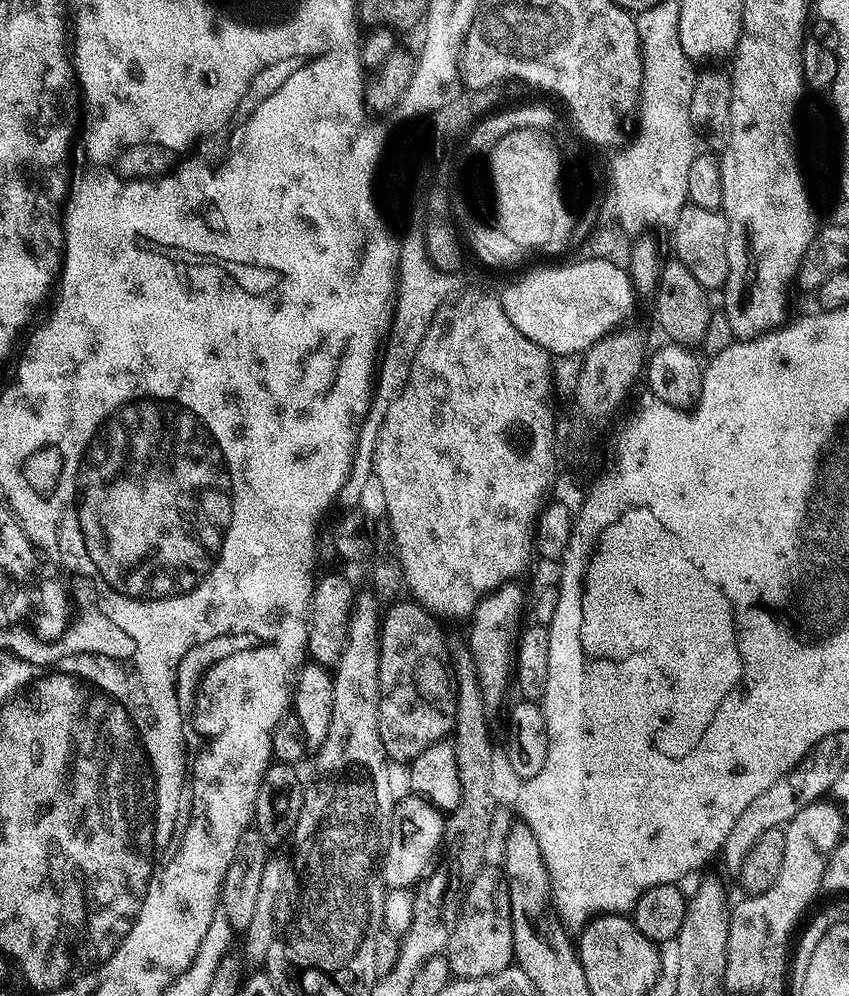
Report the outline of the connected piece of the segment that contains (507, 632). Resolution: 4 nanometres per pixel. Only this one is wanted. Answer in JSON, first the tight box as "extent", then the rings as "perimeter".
{"extent":[466,582,525,701],"perimeter":[[[507,582],[489,592],[476,603],[472,611],[466,639],[470,646],[470,654],[474,658],[474,666],[478,670],[478,682],[485,701],[500,700],[510,688],[514,676],[514,645],[521,631],[520,615],[525,615],[524,592],[519,583]]]}

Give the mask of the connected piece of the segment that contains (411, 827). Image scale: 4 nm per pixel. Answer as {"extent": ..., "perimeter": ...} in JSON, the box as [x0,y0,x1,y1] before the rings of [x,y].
{"extent":[378,794,445,889],"perimeter":[[[408,794],[408,797],[397,799],[392,811],[392,824],[388,828],[386,847],[382,852],[382,863],[378,868],[378,875],[385,889],[390,888],[412,888],[433,867],[438,853],[444,843],[445,817],[440,810],[433,807],[423,797]]]}

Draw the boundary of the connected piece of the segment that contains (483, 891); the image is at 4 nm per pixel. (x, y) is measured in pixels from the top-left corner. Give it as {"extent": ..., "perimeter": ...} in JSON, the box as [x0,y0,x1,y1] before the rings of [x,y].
{"extent":[446,866,513,980],"perimeter":[[[485,866],[464,890],[460,913],[446,949],[448,965],[453,977],[461,980],[493,976],[513,963],[513,946],[510,894],[503,871],[499,867]]]}

